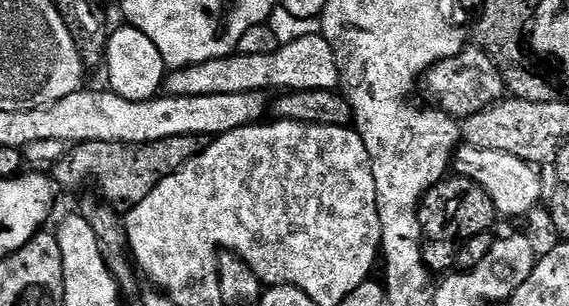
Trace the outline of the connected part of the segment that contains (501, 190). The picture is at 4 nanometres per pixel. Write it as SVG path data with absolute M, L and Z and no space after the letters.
M462 143L452 154L452 169L459 177L472 179L492 199L495 210L506 217L522 217L530 213L543 200L539 170L528 161L504 151L488 151Z

